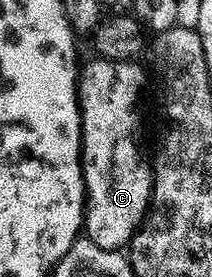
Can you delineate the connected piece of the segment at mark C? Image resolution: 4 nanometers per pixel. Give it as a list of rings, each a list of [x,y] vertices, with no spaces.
[[[94,58],[87,65],[82,65],[79,73],[79,125],[83,142],[81,145],[81,159],[83,162],[83,190],[85,193],[85,236],[97,246],[105,250],[119,250],[124,246],[130,245],[131,236],[139,229],[146,215],[147,206],[151,202],[151,173],[152,165],[143,161],[143,156],[139,153],[139,140],[135,135],[139,132],[139,91],[143,88],[143,72],[138,68],[138,63],[130,60],[105,60]]]

